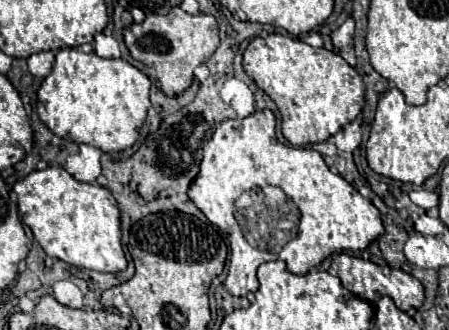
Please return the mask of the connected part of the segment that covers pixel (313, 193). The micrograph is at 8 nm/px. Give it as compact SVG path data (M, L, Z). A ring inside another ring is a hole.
M270 109L256 111L246 119L228 119L218 125L212 139L204 147L200 173L190 185L190 201L208 217L208 221L228 234L230 246L228 277L224 281L232 295L244 297L256 291L256 269L270 259L284 259L290 273L304 275L310 267L320 265L336 251L362 251L384 233L380 211L364 199L346 179L334 175L314 149L288 147L276 139L276 117ZM270 187L270 221L240 221L236 215L236 199L248 189Z

